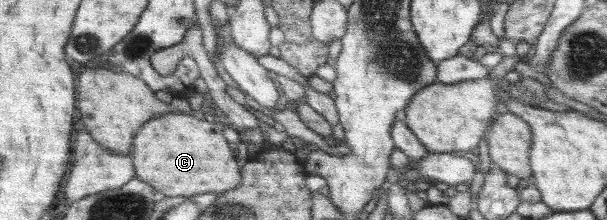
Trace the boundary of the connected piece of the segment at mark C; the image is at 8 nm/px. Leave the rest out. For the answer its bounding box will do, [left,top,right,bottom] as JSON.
[131,111,243,197]

